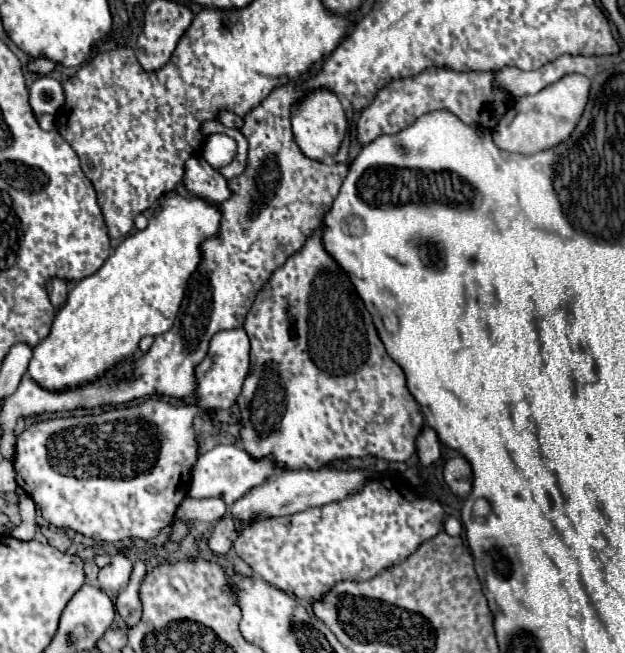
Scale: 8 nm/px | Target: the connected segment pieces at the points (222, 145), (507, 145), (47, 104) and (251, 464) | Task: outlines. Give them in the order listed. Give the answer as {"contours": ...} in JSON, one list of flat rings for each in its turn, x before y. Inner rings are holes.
{"contours":[[[224,133,208,135,202,155,212,167,216,167,216,169,226,167,236,157,236,141,232,137,228,137,228,135,224,135]],[[564,75,560,81,544,87,536,95,526,95,514,101,514,107,494,129,494,143,508,153,532,155,564,143,576,129,588,103,590,79,584,75]],[[38,77,30,85,30,107,34,115,54,115,64,105,62,85,52,77]],[[218,445,212,451,202,453,196,459,196,463,192,467,192,481,190,481,188,497,194,497,194,499,212,499,212,497,218,497,228,507,232,507,234,501,238,501,250,489,258,487,272,473,276,473,272,459,260,459,260,461,256,461,256,459,248,457,248,453,244,453,244,449,238,449,236,445]]]}

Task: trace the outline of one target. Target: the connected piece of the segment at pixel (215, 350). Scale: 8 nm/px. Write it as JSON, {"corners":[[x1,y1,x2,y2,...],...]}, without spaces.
{"corners":[[244,329,216,333,210,341,206,359,196,367,198,379,196,399,210,409,230,409,236,403,236,397,240,395,244,377,248,375,248,367,250,367,250,341]]}

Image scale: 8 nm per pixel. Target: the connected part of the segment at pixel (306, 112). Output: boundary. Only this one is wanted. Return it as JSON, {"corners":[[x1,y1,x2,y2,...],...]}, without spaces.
{"corners":[[314,89,306,93,302,99,298,99,292,105,292,129,294,129,294,139,302,153,310,159,326,159,328,155,334,155,340,147,340,141,344,139,346,133,346,115,344,109,336,97,336,93,328,89]]}

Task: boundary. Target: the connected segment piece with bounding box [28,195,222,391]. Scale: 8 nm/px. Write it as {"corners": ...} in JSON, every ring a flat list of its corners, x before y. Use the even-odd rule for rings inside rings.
{"corners":[[172,195,164,199,144,231,136,231,134,235,126,237,94,275,74,285,74,289,68,293,66,305,54,317,50,335,34,349,34,357,28,367,30,377,44,389,52,391,94,381,108,367,130,357,144,335,166,333,176,319,186,283,200,265,202,243,210,237,218,237,220,219,220,207,208,199,196,195]]}

